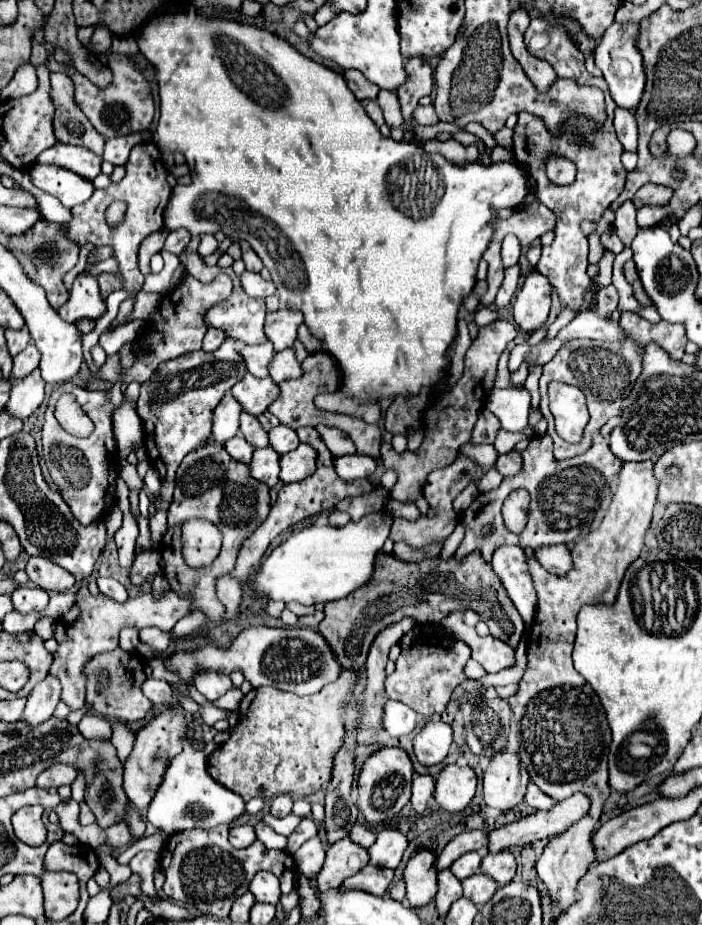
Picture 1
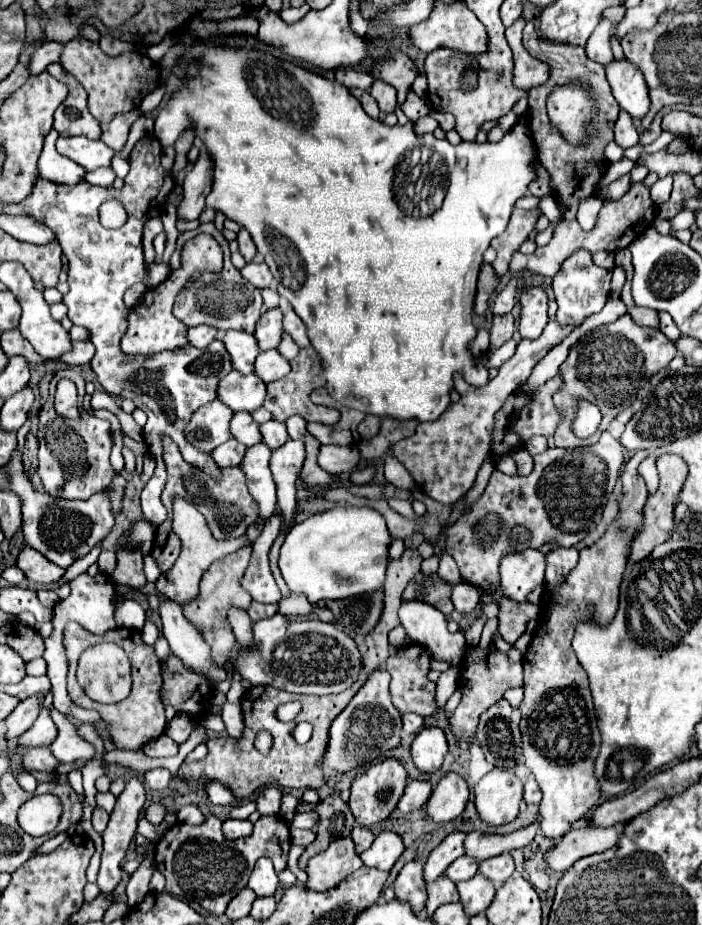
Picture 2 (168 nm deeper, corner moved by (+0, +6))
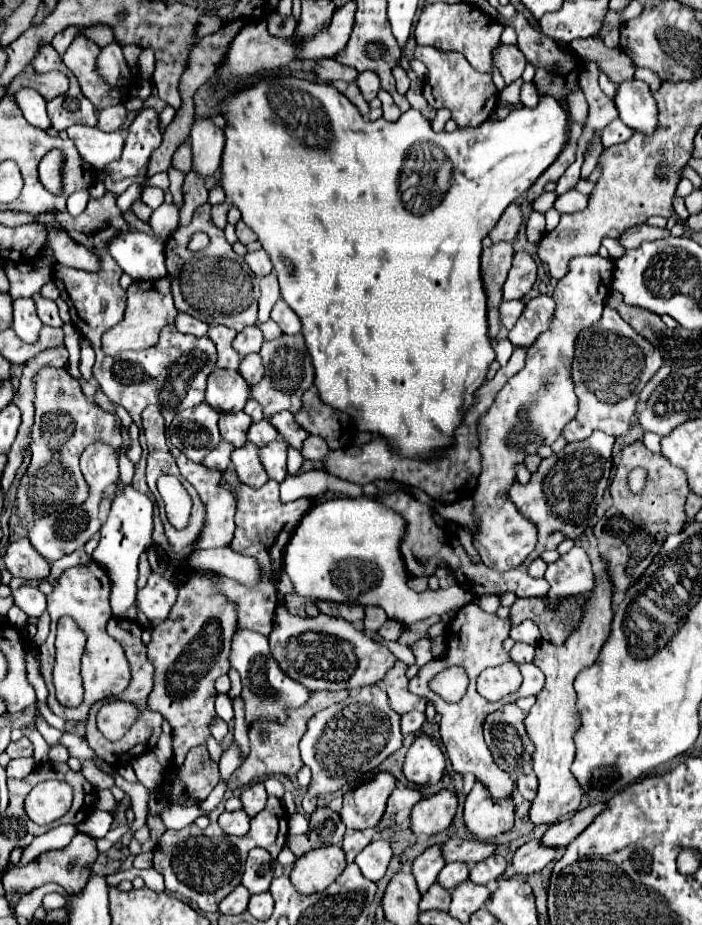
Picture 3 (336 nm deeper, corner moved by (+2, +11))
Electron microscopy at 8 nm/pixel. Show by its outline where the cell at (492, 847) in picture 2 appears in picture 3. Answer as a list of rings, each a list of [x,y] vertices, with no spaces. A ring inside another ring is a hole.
[[[451,837],[443,843],[443,855],[445,861],[463,861],[467,865],[475,865],[489,855],[493,855],[497,849],[495,843],[481,843],[481,841],[467,841],[459,837]]]

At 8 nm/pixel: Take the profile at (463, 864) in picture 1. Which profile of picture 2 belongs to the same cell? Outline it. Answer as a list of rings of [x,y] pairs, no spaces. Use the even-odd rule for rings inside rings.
[[[461,856],[459,860],[455,860],[449,868],[447,868],[447,872],[445,872],[445,876],[451,880],[451,882],[463,882],[463,880],[469,880],[469,878],[473,878],[477,874],[477,862],[475,860],[471,860],[471,856]]]

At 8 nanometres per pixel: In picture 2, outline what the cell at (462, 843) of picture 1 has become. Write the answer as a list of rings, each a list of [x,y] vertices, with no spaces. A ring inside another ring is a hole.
[[[453,832],[429,854],[429,858],[425,862],[425,868],[423,868],[425,882],[435,882],[447,870],[447,866],[453,860],[463,856],[463,852],[465,852],[463,850],[463,840],[465,840],[465,834]]]

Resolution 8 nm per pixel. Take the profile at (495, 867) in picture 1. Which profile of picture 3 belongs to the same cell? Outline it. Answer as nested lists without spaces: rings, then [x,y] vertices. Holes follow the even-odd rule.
[[[491,855],[485,861],[479,861],[471,867],[471,875],[469,879],[473,879],[473,883],[479,885],[487,885],[489,881],[497,881],[507,869],[507,861],[501,855]]]

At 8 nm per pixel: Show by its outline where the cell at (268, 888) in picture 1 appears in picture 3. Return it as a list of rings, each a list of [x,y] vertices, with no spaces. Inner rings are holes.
[[[251,849],[241,883],[251,893],[265,893],[273,879],[273,867],[275,867],[273,857],[265,849]]]

